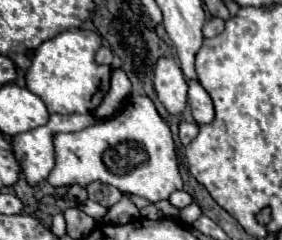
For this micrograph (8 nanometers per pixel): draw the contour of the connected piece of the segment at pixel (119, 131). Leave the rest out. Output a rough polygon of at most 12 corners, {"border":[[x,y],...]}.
{"border":[[148,96],[56,134],[60,186],[100,180],[148,202],[182,190]]}

